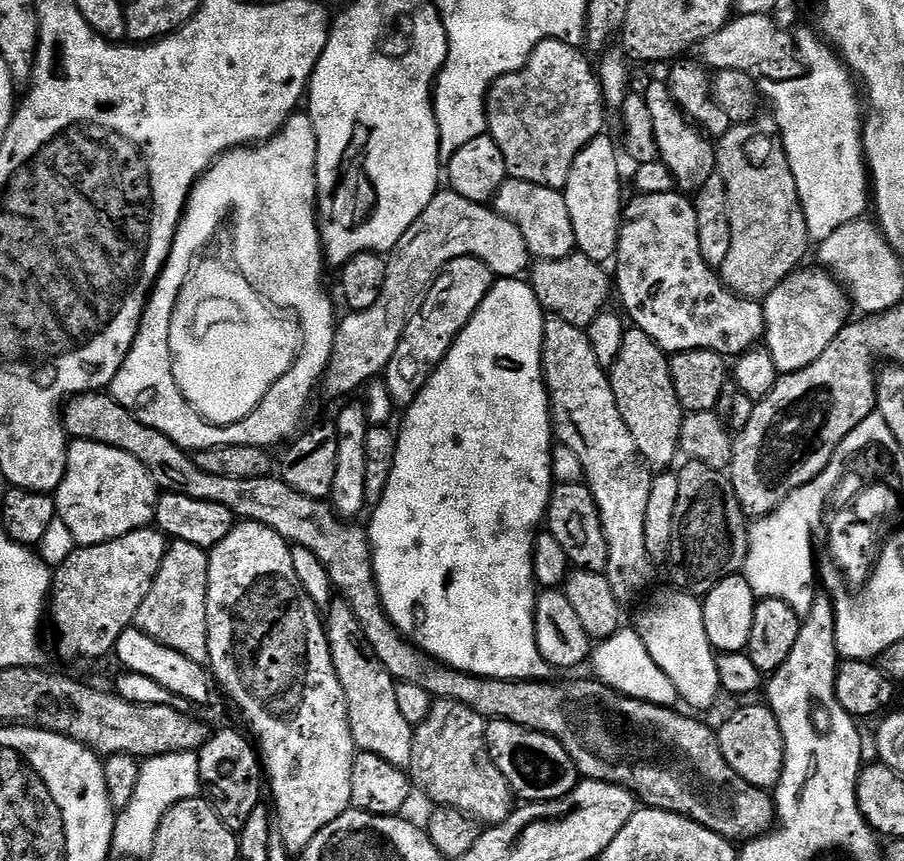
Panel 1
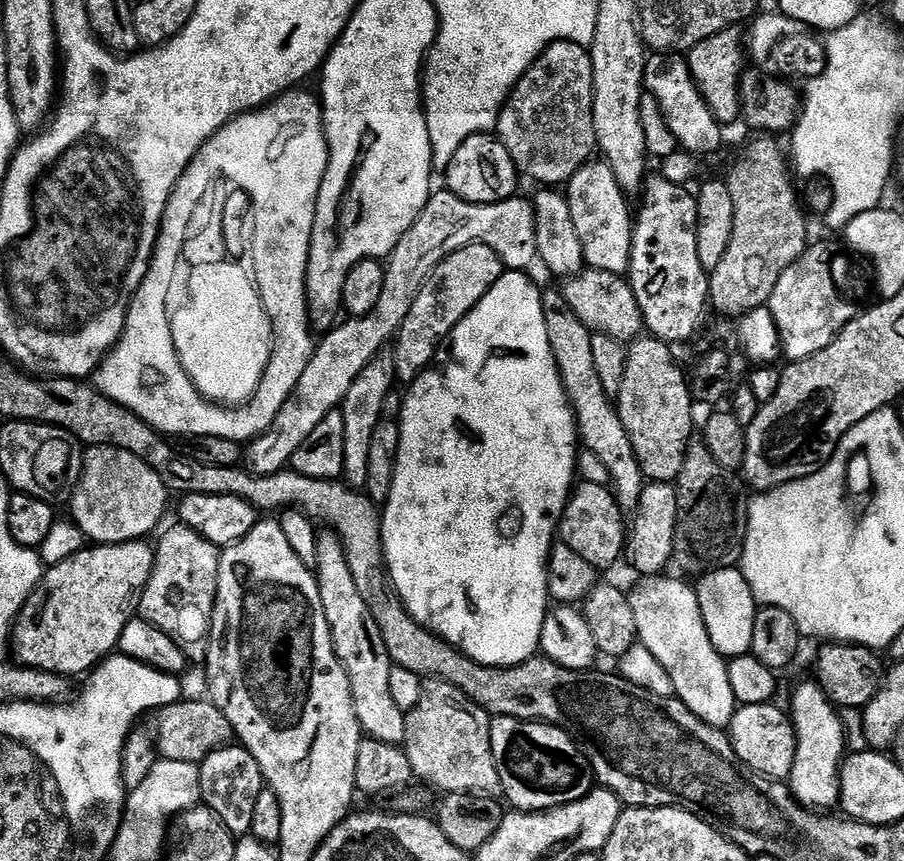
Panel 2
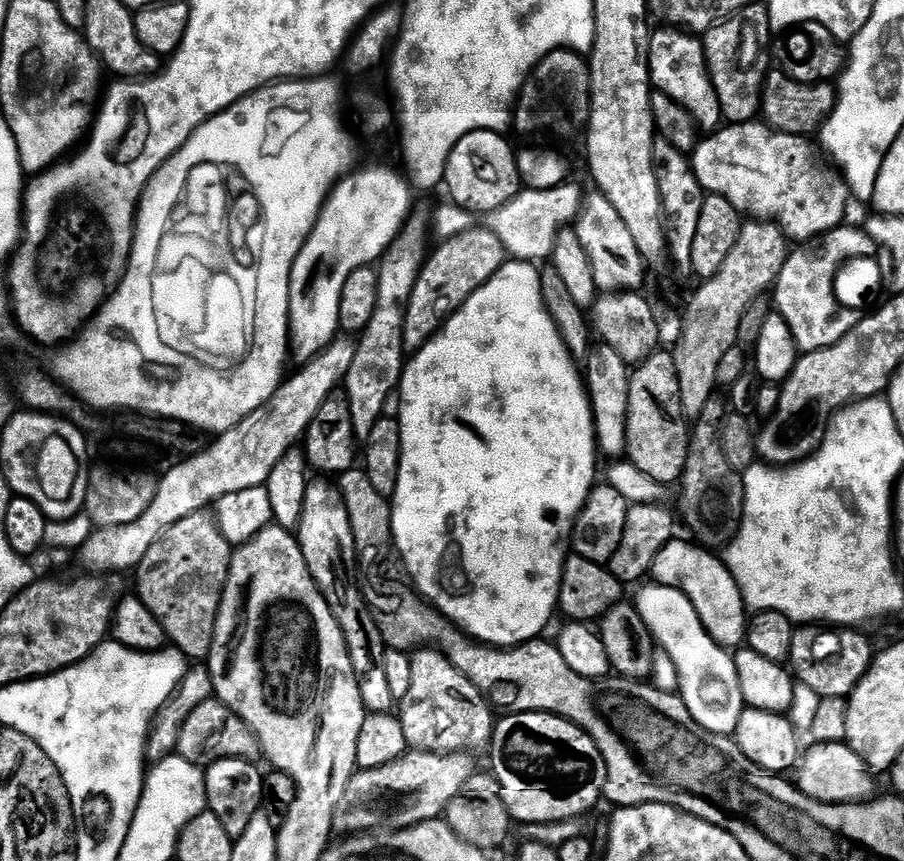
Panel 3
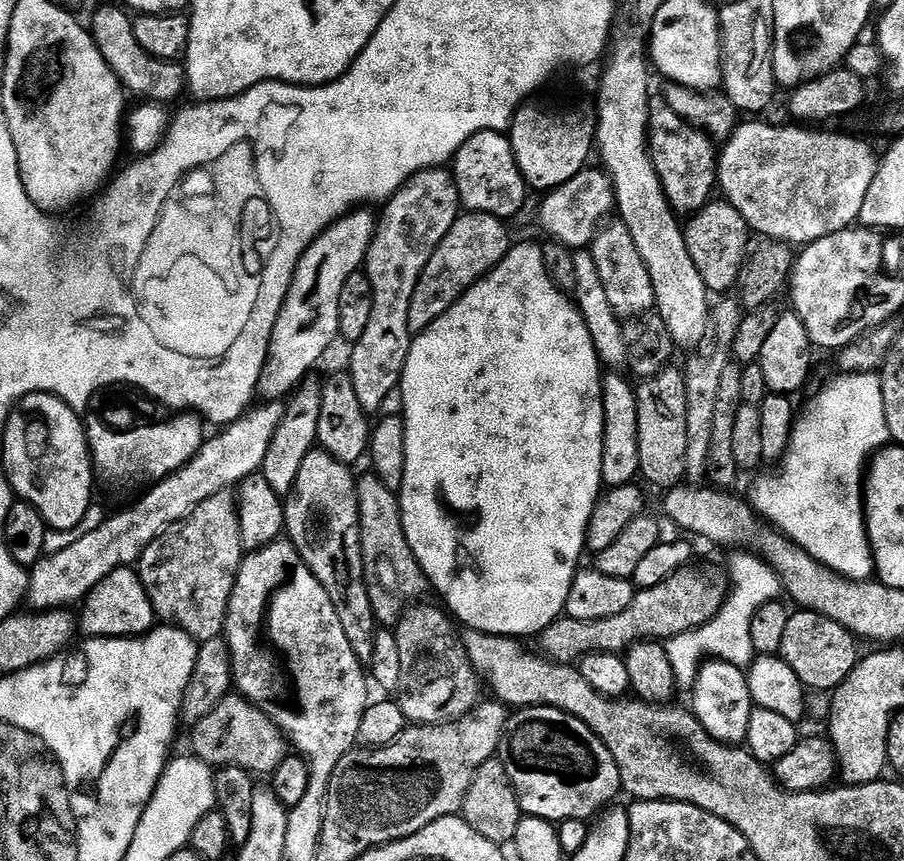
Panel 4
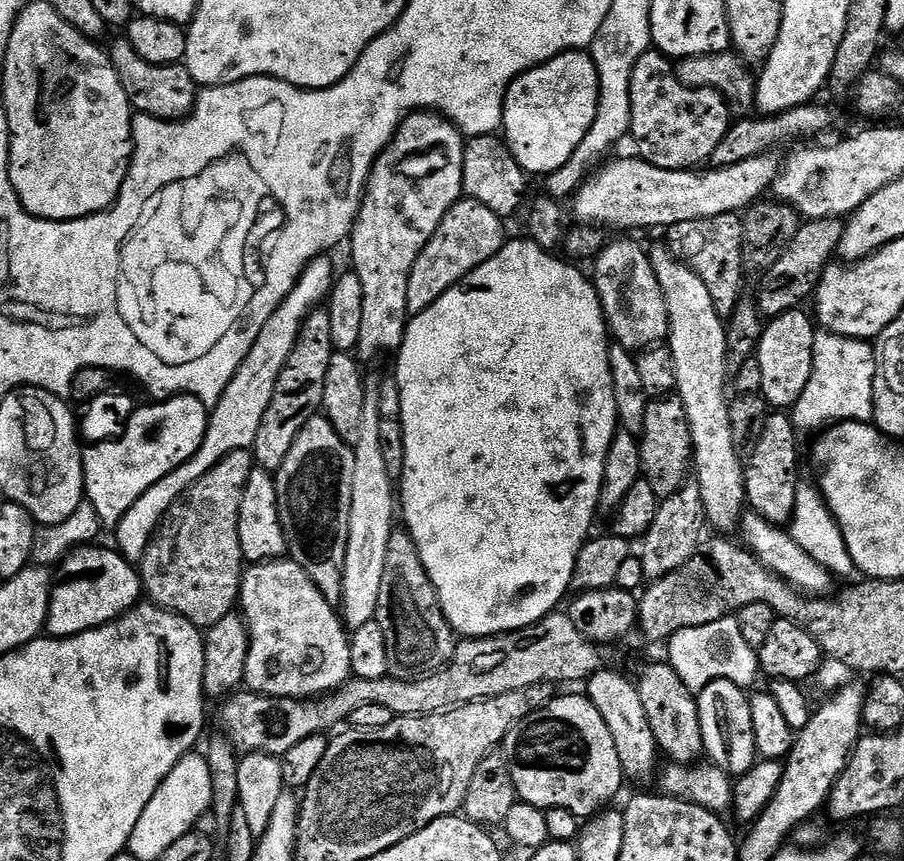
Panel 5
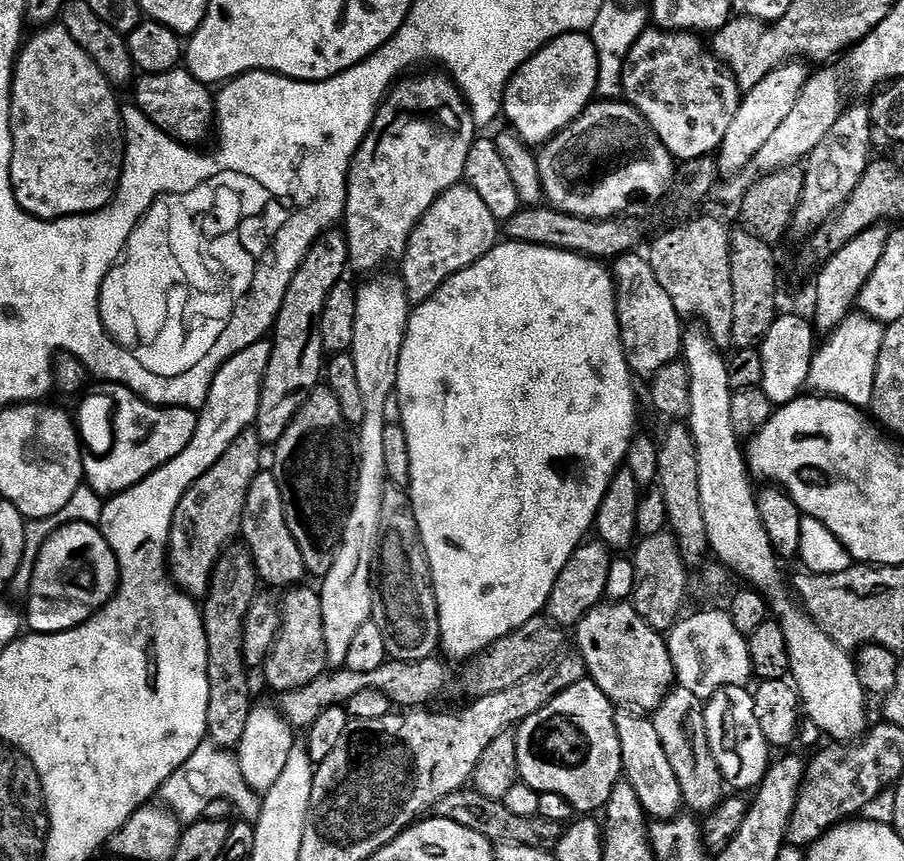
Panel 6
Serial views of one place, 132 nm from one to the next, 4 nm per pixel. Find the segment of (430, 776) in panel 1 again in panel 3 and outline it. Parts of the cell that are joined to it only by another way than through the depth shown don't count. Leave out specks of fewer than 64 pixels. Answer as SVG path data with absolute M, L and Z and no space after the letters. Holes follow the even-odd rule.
M431 646L413 651L409 664L410 690L407 698L398 704L398 715L409 749L445 753L473 750L483 744L485 747L492 738L494 712L484 695Z

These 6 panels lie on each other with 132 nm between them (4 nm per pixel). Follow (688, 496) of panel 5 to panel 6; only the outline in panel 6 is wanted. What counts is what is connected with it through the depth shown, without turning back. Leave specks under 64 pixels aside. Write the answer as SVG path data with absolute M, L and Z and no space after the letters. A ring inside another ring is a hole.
M668 530L641 539L635 545L635 552L636 586L631 603L636 605L638 614L653 630L667 634L685 611L684 595L688 592L689 565L684 563L678 542Z

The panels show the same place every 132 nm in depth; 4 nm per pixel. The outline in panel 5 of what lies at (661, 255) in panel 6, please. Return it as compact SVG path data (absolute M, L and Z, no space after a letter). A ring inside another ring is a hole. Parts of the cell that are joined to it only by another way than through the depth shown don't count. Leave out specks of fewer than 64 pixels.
M733 214L718 216L715 220L682 222L672 227L670 236L673 244L671 247L683 257L688 267L704 280L712 292L712 299L716 301L716 311L721 314L731 313L738 303L738 297L732 287L740 276L736 267L739 266L740 260L742 261L741 217Z

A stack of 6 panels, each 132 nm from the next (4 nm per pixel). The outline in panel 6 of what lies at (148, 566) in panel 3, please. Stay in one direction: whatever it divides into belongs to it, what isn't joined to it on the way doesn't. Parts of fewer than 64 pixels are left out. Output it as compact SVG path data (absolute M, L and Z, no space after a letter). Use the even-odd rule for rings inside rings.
M255 429L243 432L230 444L226 454L190 488L178 506L168 543L168 567L177 588L184 589L193 598L208 595L216 564L241 535L249 488L262 470L262 451L264 445ZM216 504L220 504L220 508L232 508L232 512L220 516Z

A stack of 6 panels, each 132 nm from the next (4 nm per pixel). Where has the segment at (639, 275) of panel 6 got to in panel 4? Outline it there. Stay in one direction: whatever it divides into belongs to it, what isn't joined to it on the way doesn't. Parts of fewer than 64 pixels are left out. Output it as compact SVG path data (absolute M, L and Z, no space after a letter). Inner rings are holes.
M622 222L615 223L597 231L590 251L594 266L598 266L598 278L602 278L602 287L606 290L610 310L614 310L621 321L627 322L649 315L656 307L656 295L654 284L650 282L650 270L646 270L646 262L642 262L642 254L638 254L638 246L634 246L630 230Z

